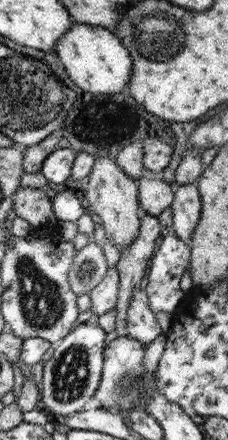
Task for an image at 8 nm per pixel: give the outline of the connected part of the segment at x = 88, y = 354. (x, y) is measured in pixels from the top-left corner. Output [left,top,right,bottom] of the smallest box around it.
[41,321,105,423]

